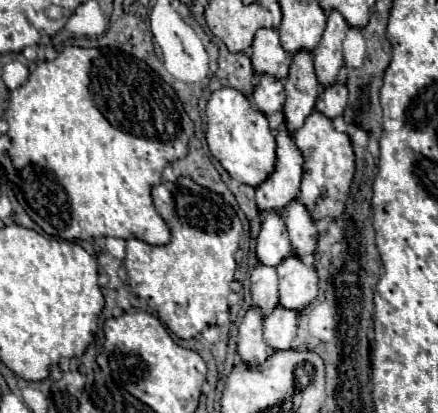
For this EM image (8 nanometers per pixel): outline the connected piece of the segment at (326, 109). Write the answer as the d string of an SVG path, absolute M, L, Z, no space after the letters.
M334 83L330 87L324 87L324 91L318 97L320 103L316 103L316 109L320 109L326 117L334 119L344 113L346 101L348 101L348 87L346 83Z

